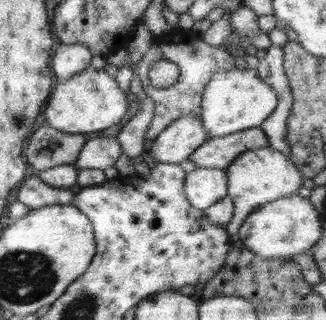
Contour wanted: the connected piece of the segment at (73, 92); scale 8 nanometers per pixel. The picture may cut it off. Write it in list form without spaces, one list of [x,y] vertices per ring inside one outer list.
[[[91,65],[82,72],[59,81],[48,101],[45,123],[68,134],[100,132],[120,123],[121,118],[128,112],[126,95],[119,88],[117,80],[109,76],[104,69],[96,69]]]

